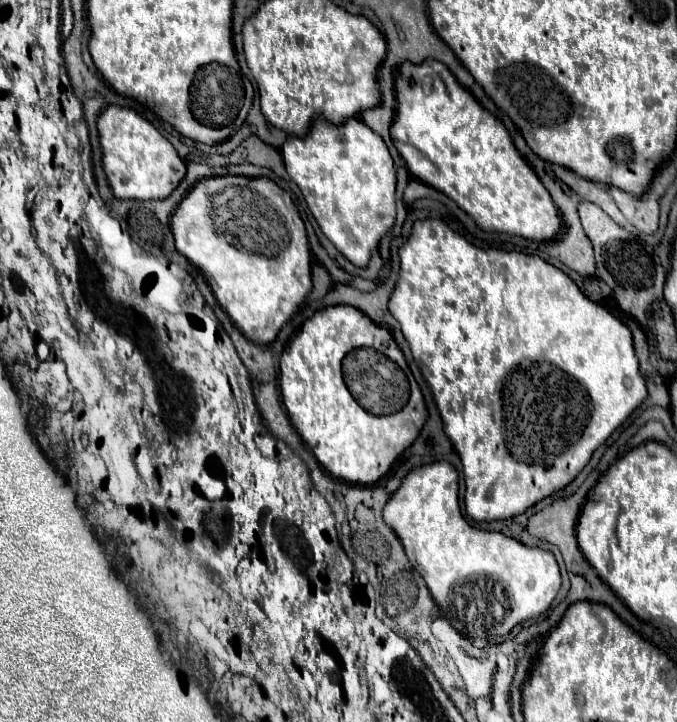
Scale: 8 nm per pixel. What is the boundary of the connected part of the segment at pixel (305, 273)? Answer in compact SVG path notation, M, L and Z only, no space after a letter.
M226 175L196 183L196 187L180 201L172 213L172 233L176 249L204 273L220 307L254 343L272 343L280 327L296 313L312 289L310 247L304 221L300 219L300 213L296 211L290 195L270 179Z

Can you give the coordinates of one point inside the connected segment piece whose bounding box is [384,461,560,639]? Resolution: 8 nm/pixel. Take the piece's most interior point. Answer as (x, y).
(481, 581)

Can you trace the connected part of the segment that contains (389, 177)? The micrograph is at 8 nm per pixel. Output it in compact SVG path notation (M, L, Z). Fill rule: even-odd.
M316 117L304 137L288 137L280 151L322 233L352 265L366 267L380 237L396 219L396 171L386 143L356 117L342 125Z

